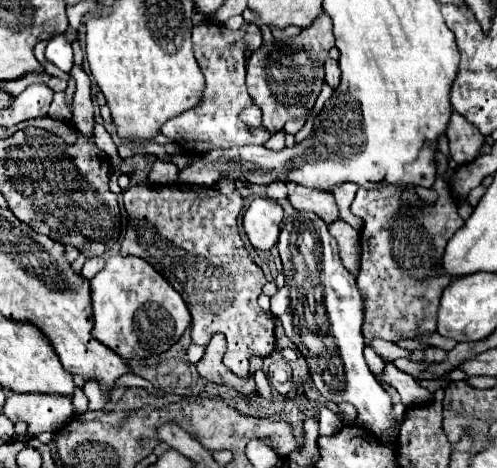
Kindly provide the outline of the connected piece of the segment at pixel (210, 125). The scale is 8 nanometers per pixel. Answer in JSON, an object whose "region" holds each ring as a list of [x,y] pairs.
{"region":[[[216,24],[194,26],[192,30],[194,56],[206,78],[202,104],[194,108],[194,112],[184,112],[182,116],[176,116],[162,126],[162,134],[168,136],[172,142],[180,144],[184,150],[192,154],[202,154],[202,152],[208,152],[208,148],[232,148],[232,146],[246,146],[246,144],[262,146],[268,142],[270,132],[264,126],[254,130],[242,124],[242,120],[238,120],[238,112],[242,112],[246,104],[252,104],[252,98],[246,90],[246,80],[244,80],[246,78],[244,42],[248,42],[248,46],[256,50],[262,44],[260,28],[250,24],[248,34],[242,34],[240,30],[234,32]]]}

